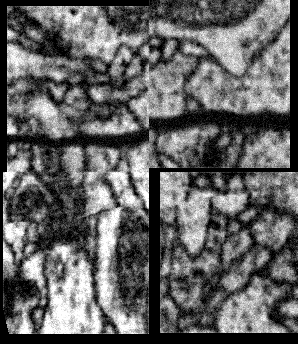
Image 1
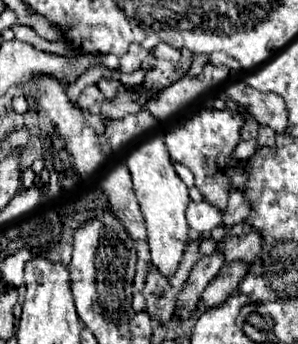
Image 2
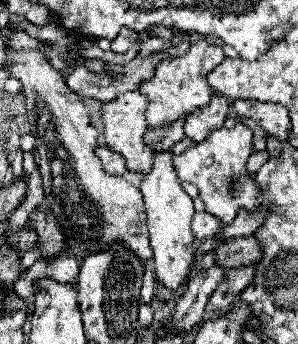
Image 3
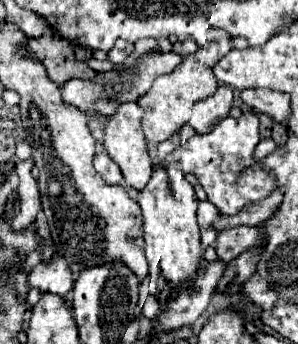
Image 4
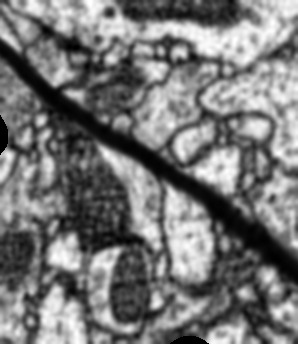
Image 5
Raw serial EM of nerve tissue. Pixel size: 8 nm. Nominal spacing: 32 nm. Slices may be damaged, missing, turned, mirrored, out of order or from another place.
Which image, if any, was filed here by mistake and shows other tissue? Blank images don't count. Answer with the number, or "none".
none

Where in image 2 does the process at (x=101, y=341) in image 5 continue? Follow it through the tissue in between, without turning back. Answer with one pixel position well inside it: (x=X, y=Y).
(x=90, y=343)

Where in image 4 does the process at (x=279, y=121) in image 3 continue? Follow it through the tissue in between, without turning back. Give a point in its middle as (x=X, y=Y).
(x=276, y=105)

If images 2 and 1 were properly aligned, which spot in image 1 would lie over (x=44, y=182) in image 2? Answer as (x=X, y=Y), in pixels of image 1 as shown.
(x=27, y=156)

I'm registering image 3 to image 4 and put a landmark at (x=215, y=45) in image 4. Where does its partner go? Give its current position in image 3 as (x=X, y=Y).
(x=211, y=55)

